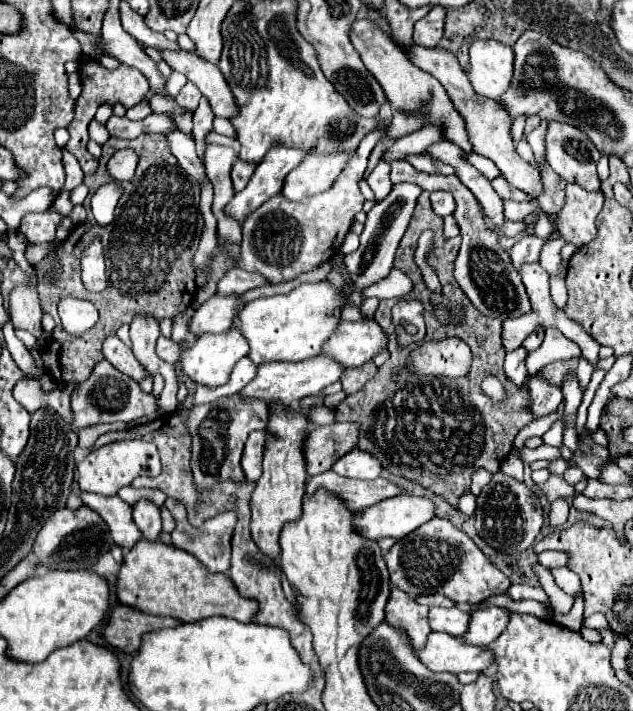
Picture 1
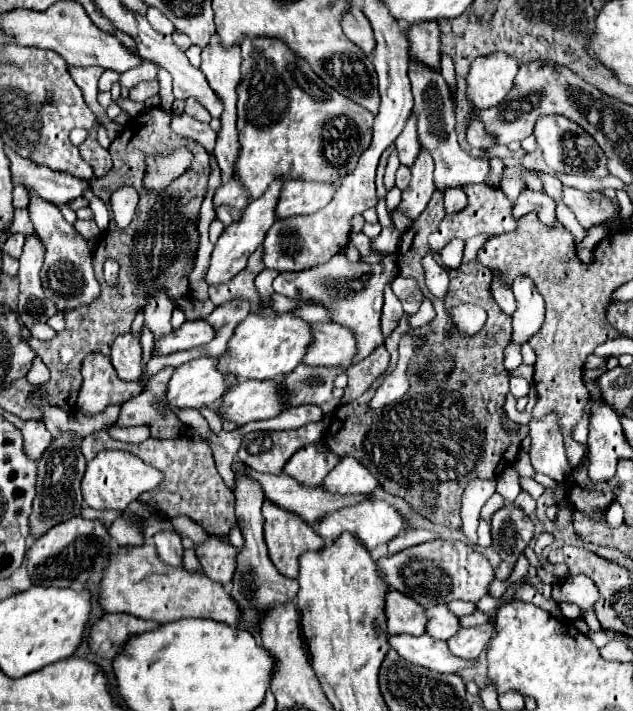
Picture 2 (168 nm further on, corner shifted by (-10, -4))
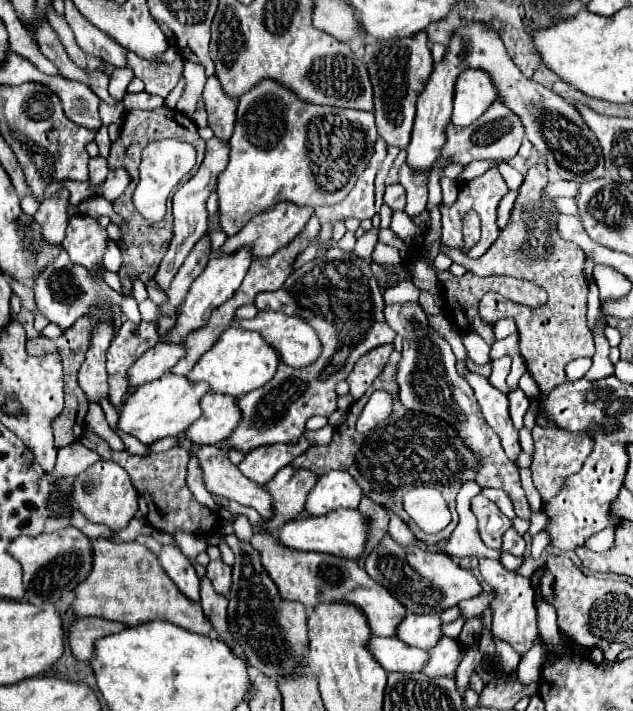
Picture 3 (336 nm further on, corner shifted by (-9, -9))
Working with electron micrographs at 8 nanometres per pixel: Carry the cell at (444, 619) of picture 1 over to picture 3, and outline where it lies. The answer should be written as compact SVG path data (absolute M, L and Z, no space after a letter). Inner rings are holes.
M408 613L396 629L396 637L402 639L406 645L418 649L432 649L442 633L440 633L440 619L436 615L414 615Z

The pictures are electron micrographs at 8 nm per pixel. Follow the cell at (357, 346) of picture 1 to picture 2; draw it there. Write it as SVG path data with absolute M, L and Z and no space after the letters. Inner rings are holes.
M325 322L315 324L315 344L303 358L309 366L327 366L327 368L349 368L357 356L357 336L351 328Z

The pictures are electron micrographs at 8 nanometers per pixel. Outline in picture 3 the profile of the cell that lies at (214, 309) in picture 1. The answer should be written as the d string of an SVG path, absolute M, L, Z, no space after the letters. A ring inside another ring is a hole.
M168 343L154 345L128 369L128 375L126 375L128 389L138 389L154 379L160 379L178 363L180 357L184 357L182 345L168 345Z

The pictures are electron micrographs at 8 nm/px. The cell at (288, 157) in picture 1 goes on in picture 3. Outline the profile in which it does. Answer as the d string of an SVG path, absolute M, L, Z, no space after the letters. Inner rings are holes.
M240 249L234 255L236 257L222 257L222 259L208 261L204 273L190 285L186 301L182 303L182 307L176 315L176 325L160 339L162 343L174 343L174 345L182 343L188 333L192 333L192 331L196 331L208 323L212 309L220 307L222 303L226 303L236 293L236 289L242 285L242 277L246 275L246 271L250 267L250 253L248 253L248 249Z

